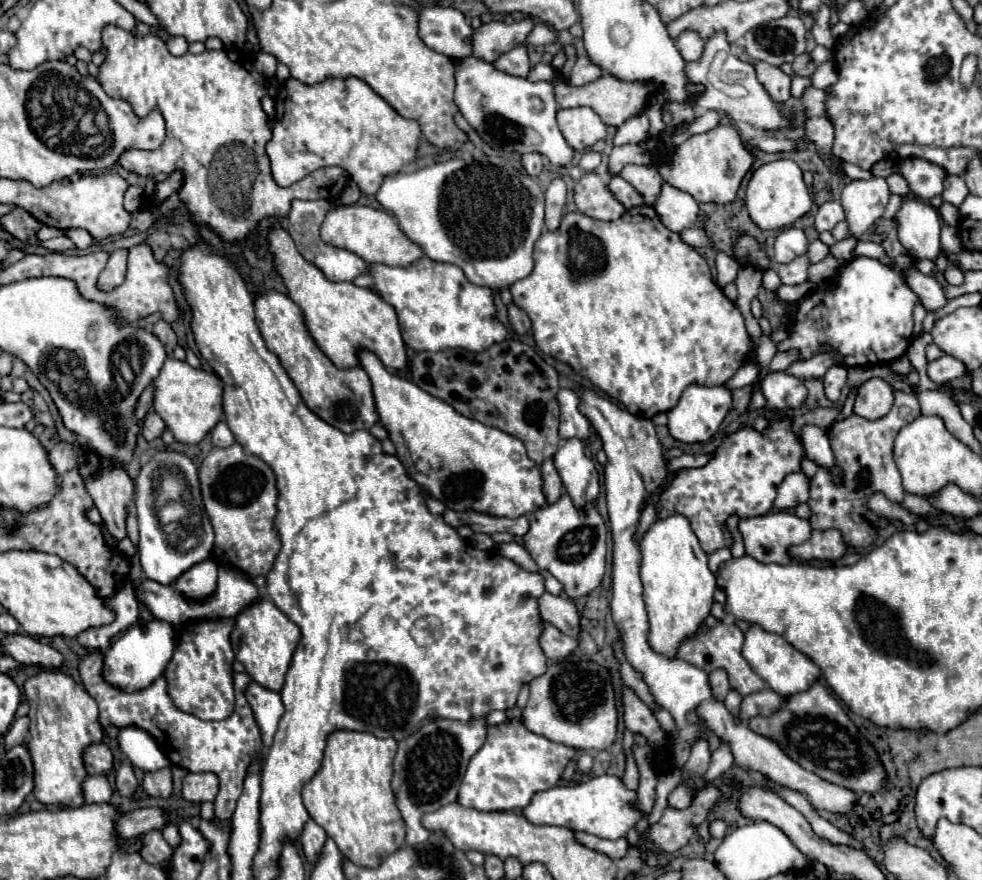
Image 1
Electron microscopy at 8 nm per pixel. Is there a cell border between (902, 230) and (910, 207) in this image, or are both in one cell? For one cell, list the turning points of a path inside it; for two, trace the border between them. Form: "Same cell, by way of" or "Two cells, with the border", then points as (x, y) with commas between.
Same cell, by way of (913, 221)

